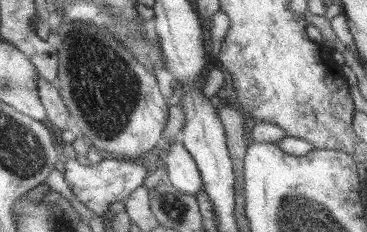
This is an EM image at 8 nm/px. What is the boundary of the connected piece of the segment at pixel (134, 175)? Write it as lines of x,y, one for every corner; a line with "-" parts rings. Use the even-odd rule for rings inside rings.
104,156
97,164
79,164
74,158
64,159
64,181
68,189
90,212
96,216
107,216
112,203
122,201
141,186
147,177
147,170
134,160
115,160

